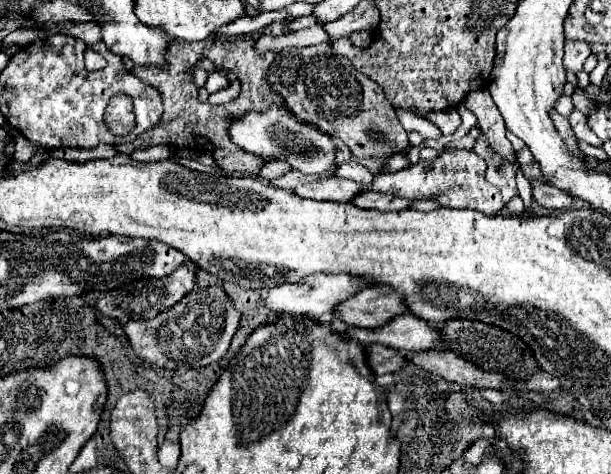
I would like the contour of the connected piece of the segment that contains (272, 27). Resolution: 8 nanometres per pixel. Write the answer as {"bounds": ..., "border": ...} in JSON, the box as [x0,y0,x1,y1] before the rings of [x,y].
{"bounds":[262,18,292,36],"border":[[[286,18],[286,20],[282,20],[282,22],[272,22],[272,24],[268,24],[264,30],[262,30],[262,34],[266,34],[266,36],[282,36],[282,34],[290,34],[290,30],[288,30],[288,24],[292,22],[292,18]]]}

